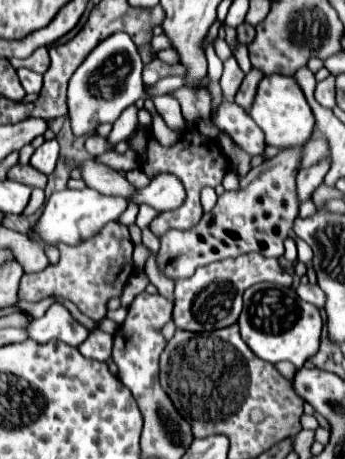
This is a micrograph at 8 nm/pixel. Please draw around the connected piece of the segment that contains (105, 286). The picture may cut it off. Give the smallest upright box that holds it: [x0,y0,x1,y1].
[19,221,133,321]

